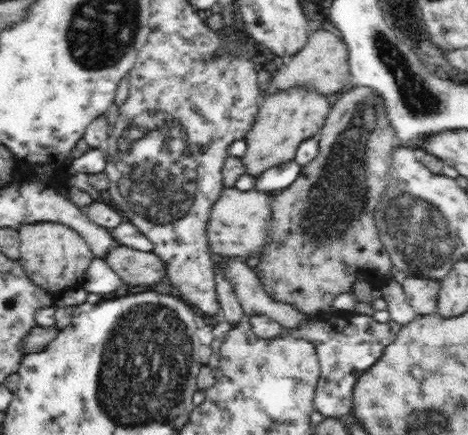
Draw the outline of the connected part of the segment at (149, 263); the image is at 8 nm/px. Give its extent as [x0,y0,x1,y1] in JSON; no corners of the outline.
[106,245,166,285]

